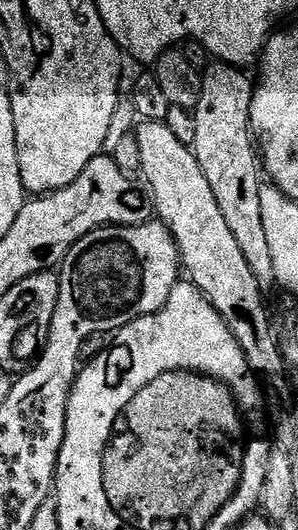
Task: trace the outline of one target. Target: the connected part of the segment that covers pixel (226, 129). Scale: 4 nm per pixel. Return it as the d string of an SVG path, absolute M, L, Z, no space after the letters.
M218 61L212 64L209 69L204 70L203 95L193 111L196 131L195 143L191 148L200 169L211 183L212 194L215 195L219 209L223 211L227 227L231 228L235 241L239 243L243 257L247 259L262 294L269 295L269 292L278 288L278 283L271 258L271 247L268 246L267 233L263 226L259 198L263 175L250 123L255 83L238 66Z

